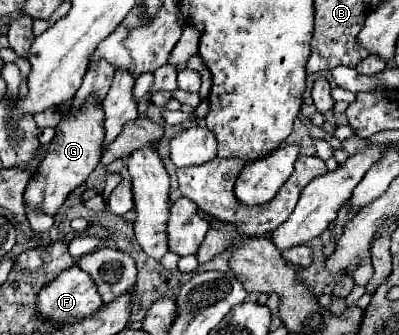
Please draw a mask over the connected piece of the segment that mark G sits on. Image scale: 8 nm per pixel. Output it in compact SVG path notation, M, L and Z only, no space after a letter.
M90 103L90 107L82 107L78 115L70 109L60 109L62 121L56 127L56 137L50 147L50 155L40 163L38 171L32 175L26 191L24 191L24 205L32 209L40 209L48 215L56 215L66 197L80 187L94 167L100 163L102 157L102 139L104 139L104 115L100 103Z

